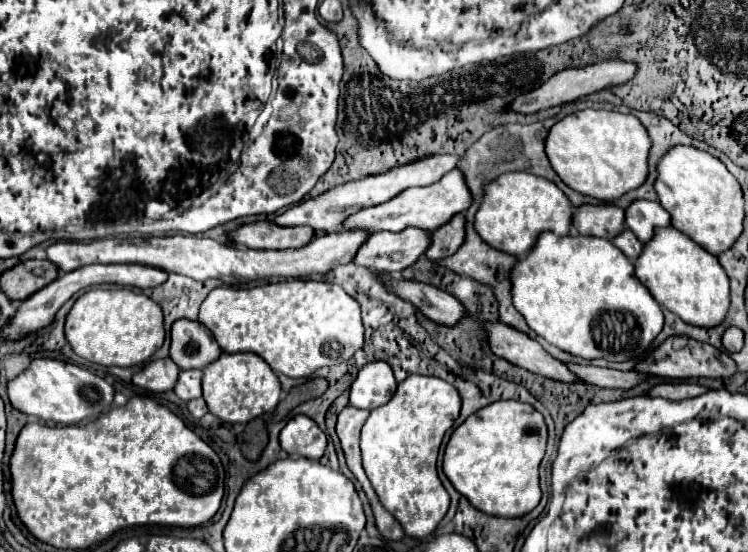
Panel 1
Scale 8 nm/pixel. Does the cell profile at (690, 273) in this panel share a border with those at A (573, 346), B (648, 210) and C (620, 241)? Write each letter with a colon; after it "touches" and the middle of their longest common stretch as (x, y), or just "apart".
A: touches (645, 287)
B: touches (653, 232)
C: touches (640, 253)

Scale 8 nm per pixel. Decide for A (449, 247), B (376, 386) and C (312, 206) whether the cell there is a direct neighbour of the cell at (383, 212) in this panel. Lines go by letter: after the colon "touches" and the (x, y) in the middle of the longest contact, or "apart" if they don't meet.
A: touches (448, 220)
B: apart
C: touches (396, 195)

